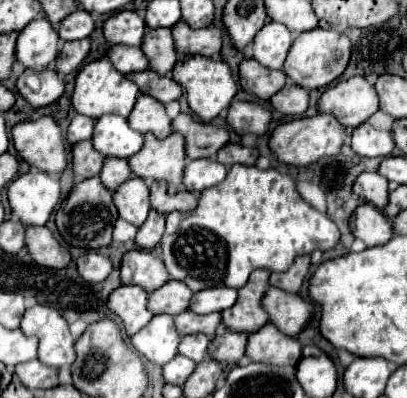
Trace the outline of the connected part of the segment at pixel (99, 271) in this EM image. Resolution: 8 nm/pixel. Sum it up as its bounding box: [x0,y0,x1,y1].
[77,251,113,283]

